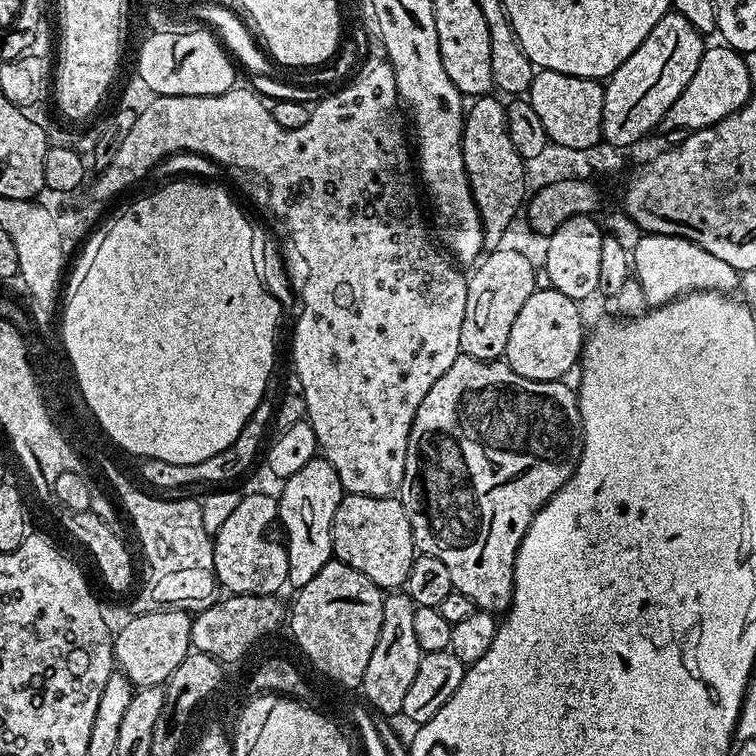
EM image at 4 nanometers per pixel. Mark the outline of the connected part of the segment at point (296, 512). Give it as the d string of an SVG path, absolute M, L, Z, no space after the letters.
M323 458L306 462L298 474L283 481L281 488L284 489L278 492L278 520L284 523L284 532L288 535L288 584L299 590L333 559L332 523L346 493L338 478L338 470Z

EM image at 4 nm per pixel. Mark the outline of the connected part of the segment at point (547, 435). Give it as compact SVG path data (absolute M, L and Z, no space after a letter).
M461 355L430 386L430 394L422 398L422 406L418 406L418 414L414 414L414 422L408 439L406 450L406 466L404 477L400 483L398 499L406 510L406 518L410 518L410 530L417 549L423 555L433 556L442 562L450 570L450 582L455 591L466 594L476 604L477 609L493 614L504 614L508 611L508 605L512 602L512 587L514 586L514 566L518 546L530 526L530 522L538 514L538 510L555 494L560 487L571 478L572 472L580 464L580 455L584 449L584 427L580 417L580 398L575 387L572 388L563 379L559 380L535 380L534 378L522 378L503 359L479 360Z

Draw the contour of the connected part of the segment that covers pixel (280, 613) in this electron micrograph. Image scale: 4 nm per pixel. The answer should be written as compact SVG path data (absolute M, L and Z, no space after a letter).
M279 595L271 596L238 596L227 597L229 600L220 600L200 613L195 613L192 621L192 648L198 652L205 652L220 661L221 665L228 666L235 660L240 660L263 636L276 632L280 623L286 620L286 604L279 599Z

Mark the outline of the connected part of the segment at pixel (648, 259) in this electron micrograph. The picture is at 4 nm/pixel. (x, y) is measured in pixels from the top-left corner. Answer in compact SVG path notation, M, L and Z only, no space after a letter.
M645 233L632 251L632 268L642 294L651 307L660 307L691 291L718 291L725 294L739 289L740 273L703 250L696 243L676 235Z

